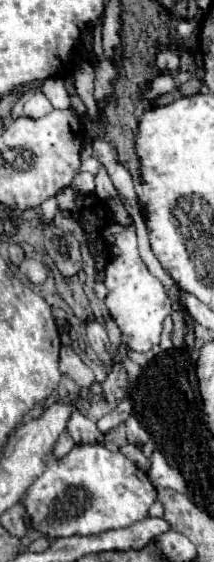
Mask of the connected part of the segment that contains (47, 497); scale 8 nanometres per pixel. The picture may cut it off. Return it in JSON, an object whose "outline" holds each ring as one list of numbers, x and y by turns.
{"outline":[[81,443,75,445,65,457,55,457,53,453,45,457,47,469,43,475,29,487,27,495,23,497,23,507,29,515,27,527,47,535,49,539,57,537,71,537,71,535,97,535,109,529,125,529,131,527,135,521,141,521,149,515,149,507,157,499,157,491,151,485,147,473,143,473,131,459,123,453,113,453,101,443]]}

